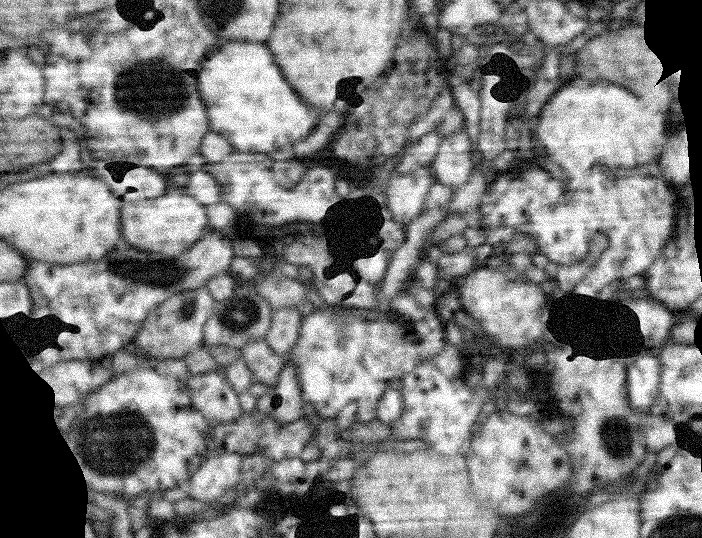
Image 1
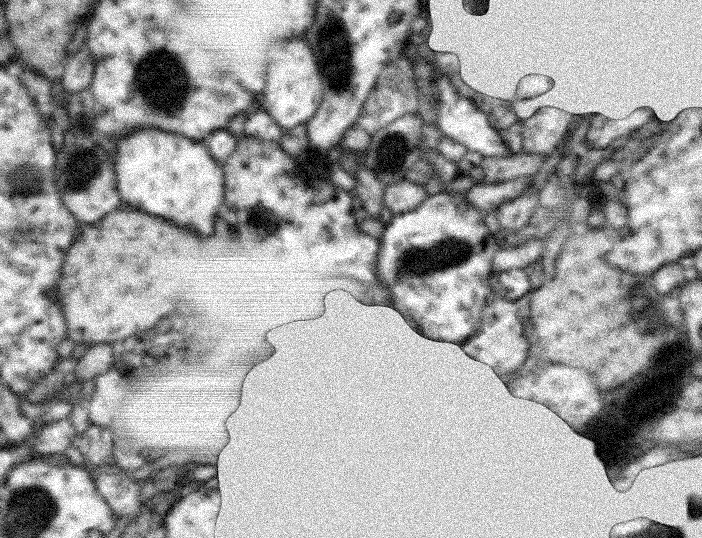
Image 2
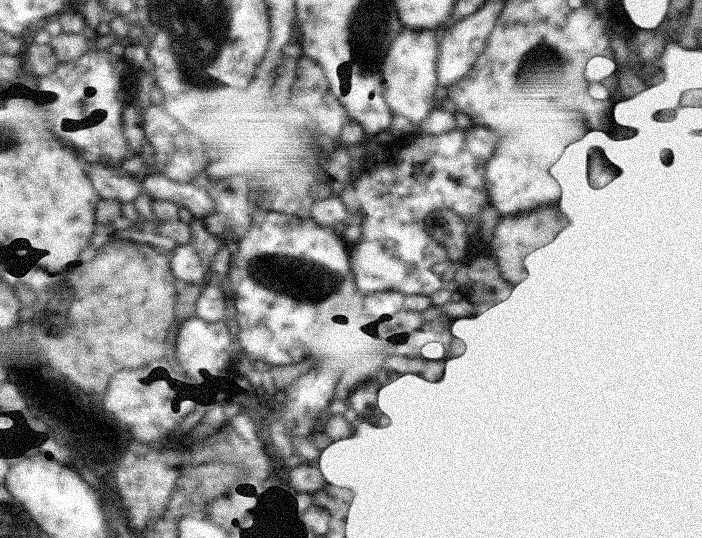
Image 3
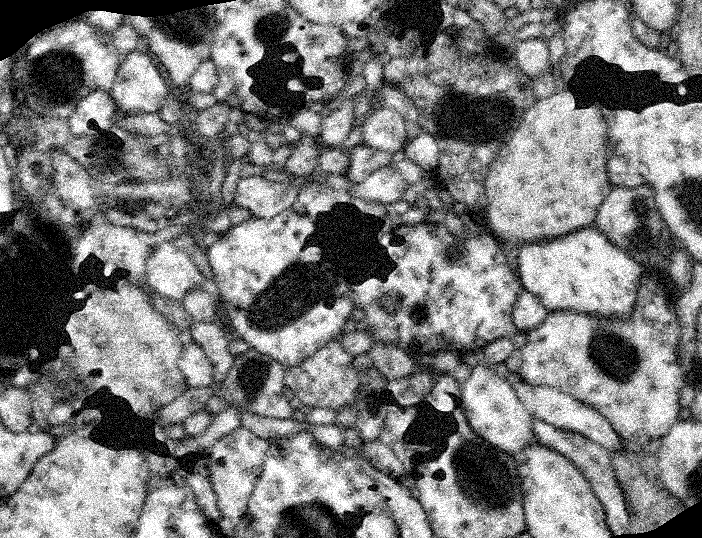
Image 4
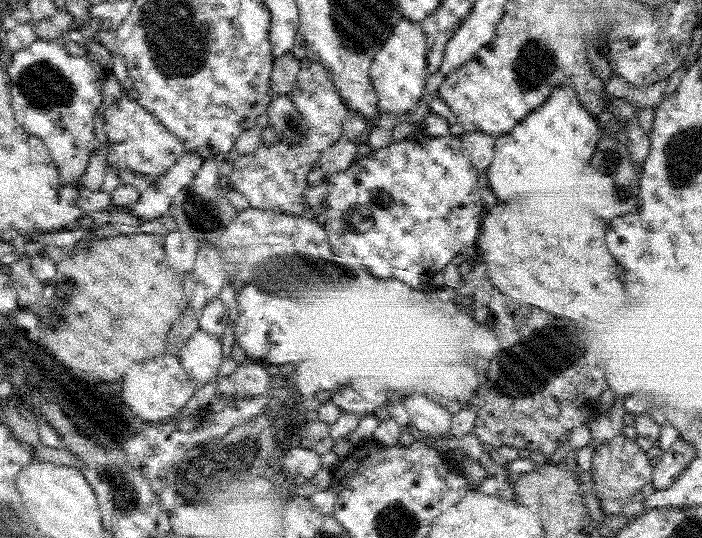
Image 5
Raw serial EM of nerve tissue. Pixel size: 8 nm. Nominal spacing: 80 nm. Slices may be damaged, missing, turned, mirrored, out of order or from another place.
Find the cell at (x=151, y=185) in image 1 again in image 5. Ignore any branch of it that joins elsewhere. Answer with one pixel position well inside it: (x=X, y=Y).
(x=477, y=31)

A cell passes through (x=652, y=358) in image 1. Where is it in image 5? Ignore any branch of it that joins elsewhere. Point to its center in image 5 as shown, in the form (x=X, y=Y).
(x=201, y=523)

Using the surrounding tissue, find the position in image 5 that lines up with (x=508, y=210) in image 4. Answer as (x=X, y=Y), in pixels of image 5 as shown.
(x=505, y=248)

